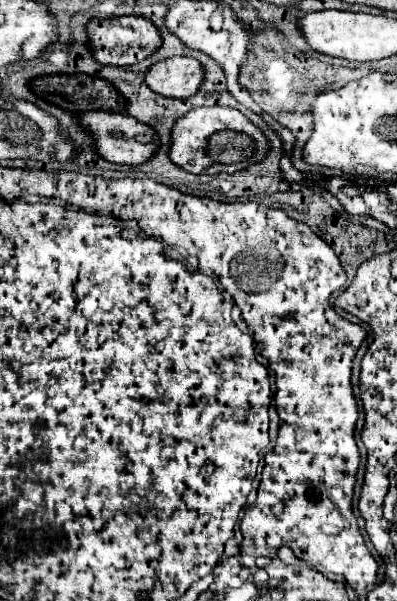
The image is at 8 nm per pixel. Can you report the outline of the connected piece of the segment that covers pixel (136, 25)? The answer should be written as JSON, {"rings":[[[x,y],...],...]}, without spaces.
{"rings":[[[116,16],[116,18],[92,18],[86,26],[88,32],[88,46],[92,52],[92,58],[100,64],[110,64],[110,66],[130,66],[142,62],[146,56],[158,50],[160,36],[154,24],[146,18],[138,16]]]}

